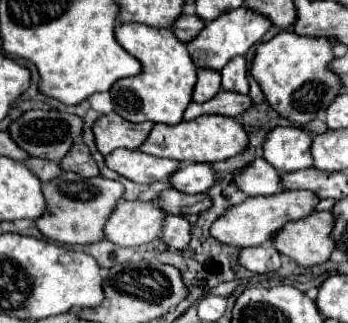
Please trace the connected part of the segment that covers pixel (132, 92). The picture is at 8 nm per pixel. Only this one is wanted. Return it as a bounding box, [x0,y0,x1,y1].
[110,23,196,125]

